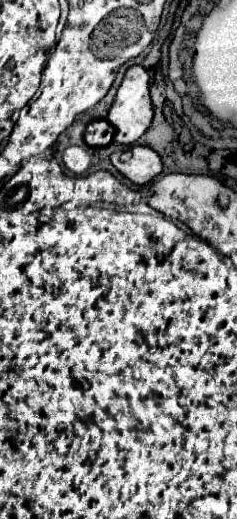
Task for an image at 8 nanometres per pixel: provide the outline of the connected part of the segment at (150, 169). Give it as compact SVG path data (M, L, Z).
M139 144L113 152L111 162L123 176L127 176L131 182L139 186L149 184L163 170L161 156L153 148Z

